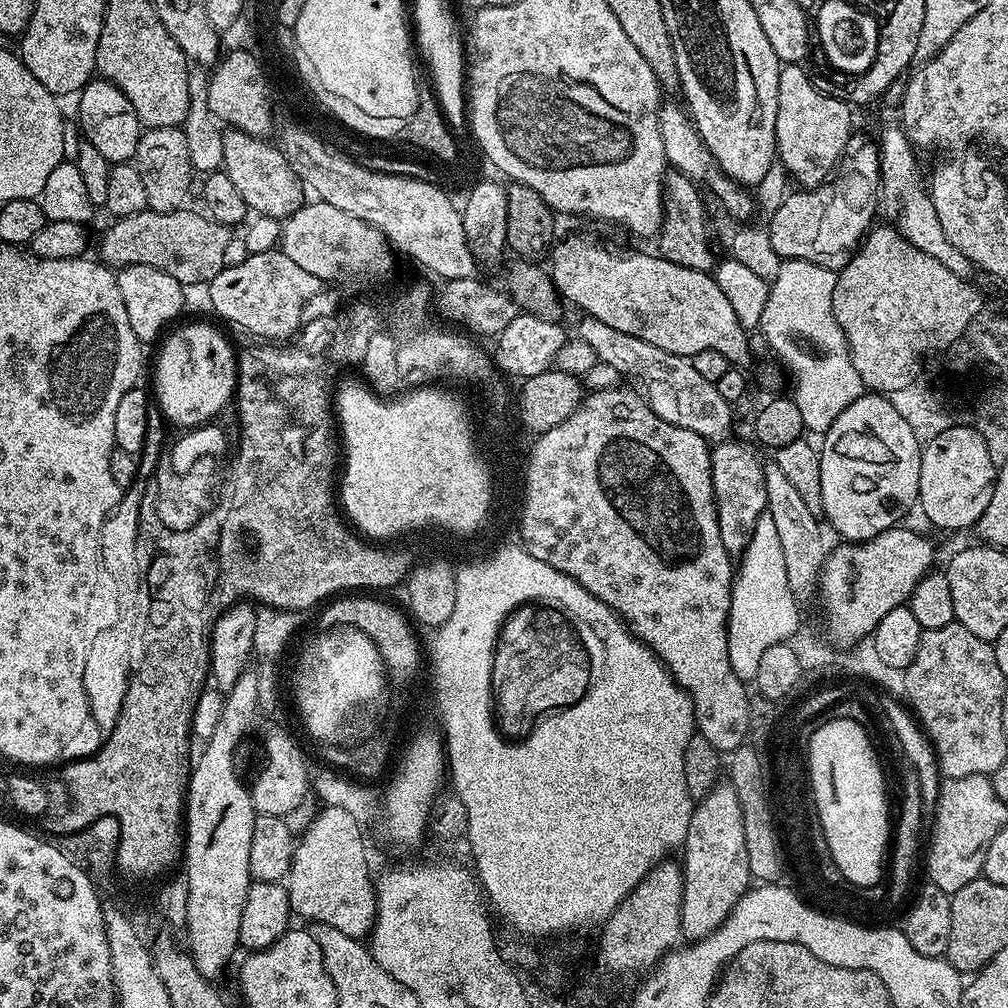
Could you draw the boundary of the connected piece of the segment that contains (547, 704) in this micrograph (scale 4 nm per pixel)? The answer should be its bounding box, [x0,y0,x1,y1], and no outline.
[492,610,589,736]

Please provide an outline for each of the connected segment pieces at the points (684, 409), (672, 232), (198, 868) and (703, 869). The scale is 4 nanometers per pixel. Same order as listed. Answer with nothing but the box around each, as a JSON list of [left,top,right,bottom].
[[576,315,733,444],[659,170,718,273],[182,670,260,982],[681,782,750,942]]

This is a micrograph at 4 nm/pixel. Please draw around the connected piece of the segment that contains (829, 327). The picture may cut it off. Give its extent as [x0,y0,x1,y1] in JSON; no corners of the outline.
[758,260,866,433]

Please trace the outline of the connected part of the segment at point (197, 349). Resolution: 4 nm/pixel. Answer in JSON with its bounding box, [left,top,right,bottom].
[152,322,238,428]

